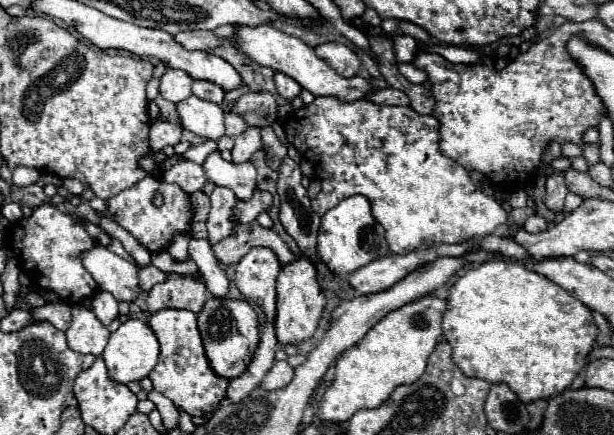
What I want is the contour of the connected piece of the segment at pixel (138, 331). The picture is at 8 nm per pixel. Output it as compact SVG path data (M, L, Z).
M127 319L121 323L121 327L111 333L109 343L103 351L103 361L107 363L107 371L109 371L109 379L115 383L131 383L131 381L141 381L143 377L147 377L153 367L157 365L157 357L159 357L159 343L155 333L149 329L149 325L141 323L139 319Z

